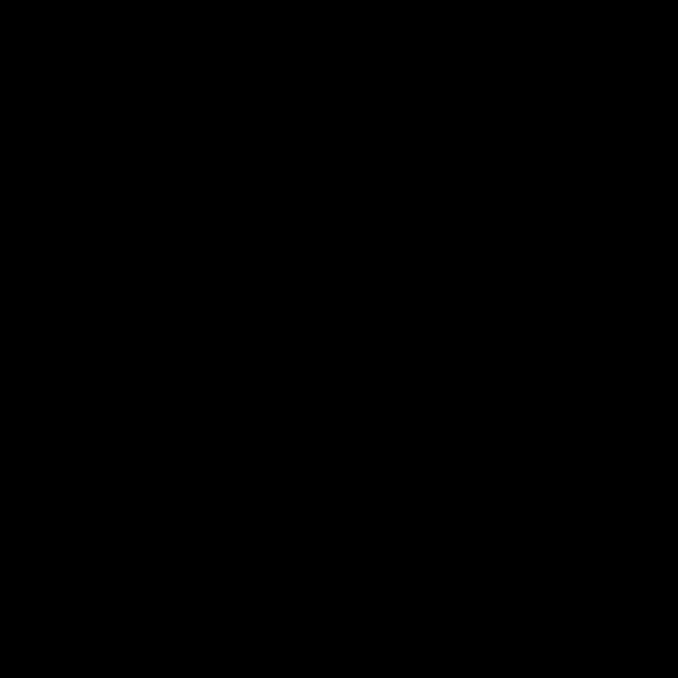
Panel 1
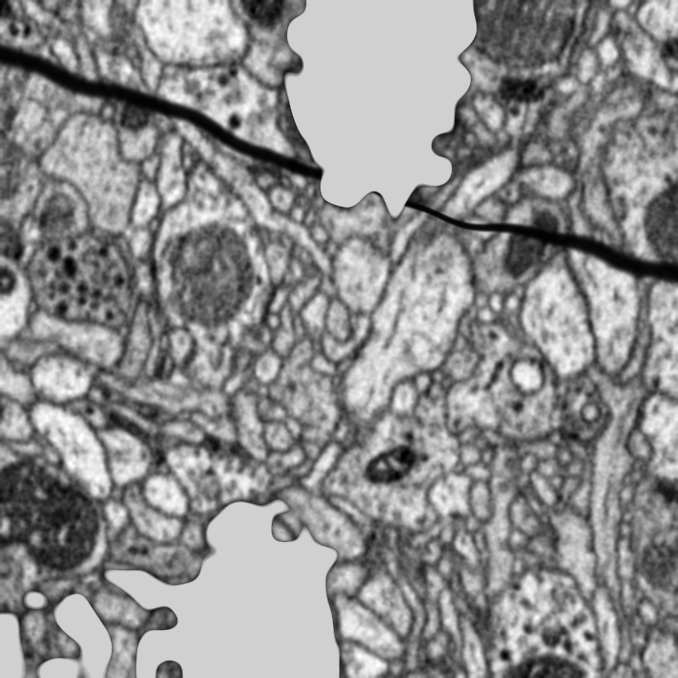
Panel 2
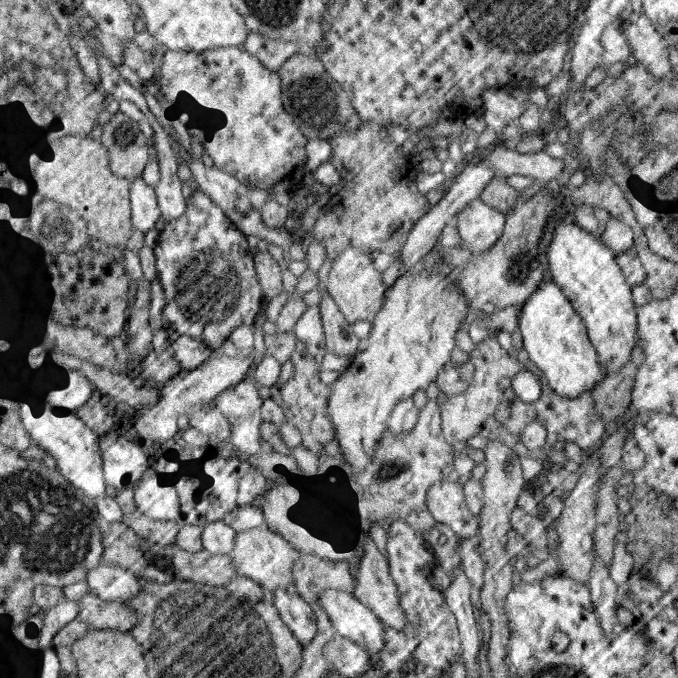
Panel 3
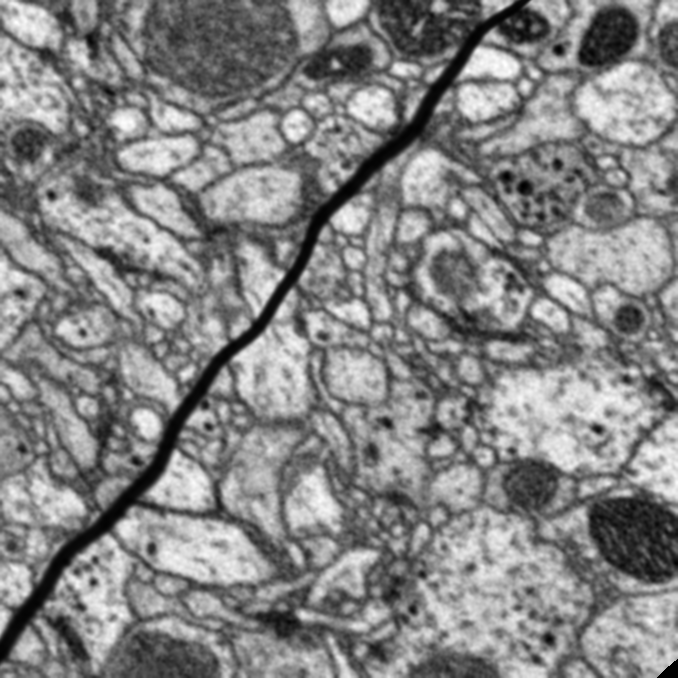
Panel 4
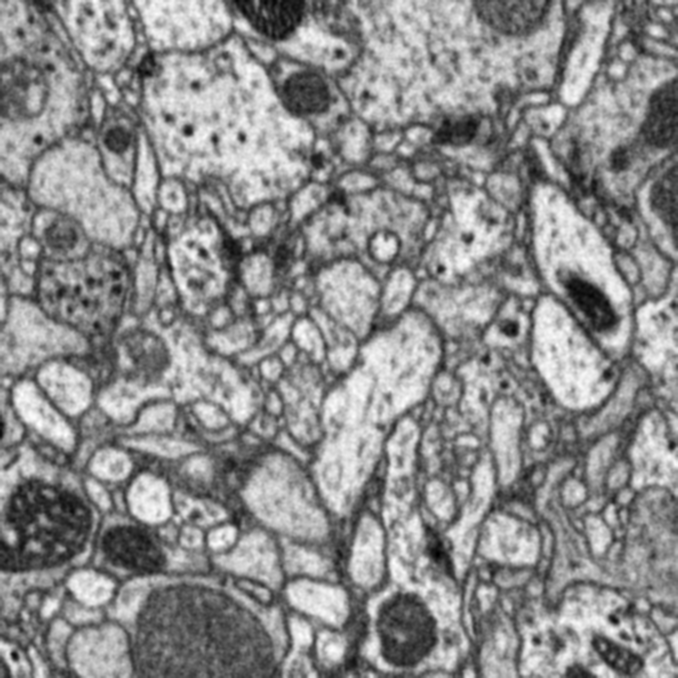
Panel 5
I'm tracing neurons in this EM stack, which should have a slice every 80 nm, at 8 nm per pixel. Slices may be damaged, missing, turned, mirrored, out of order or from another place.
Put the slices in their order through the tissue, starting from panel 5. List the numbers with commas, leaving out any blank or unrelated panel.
5, 4, 3, 2

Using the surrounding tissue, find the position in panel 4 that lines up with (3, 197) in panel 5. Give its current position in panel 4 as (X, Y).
(668, 193)

